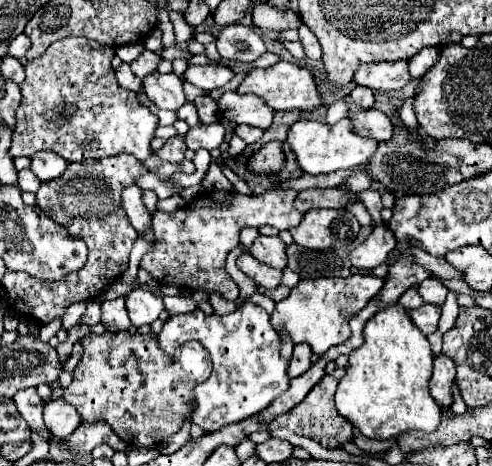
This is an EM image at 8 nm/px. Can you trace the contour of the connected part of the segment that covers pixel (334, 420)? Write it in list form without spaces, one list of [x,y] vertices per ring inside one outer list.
[[[336,369],[334,373],[324,375],[324,379],[308,393],[308,399],[298,403],[292,411],[288,411],[288,415],[280,415],[280,419],[274,419],[270,429],[286,427],[298,435],[304,435],[304,437],[318,441],[322,447],[328,447],[328,449],[336,449],[342,443],[350,443],[356,427],[352,423],[348,423],[348,419],[344,419],[334,407],[334,391],[336,391],[336,385],[342,375],[344,375],[344,369]]]

